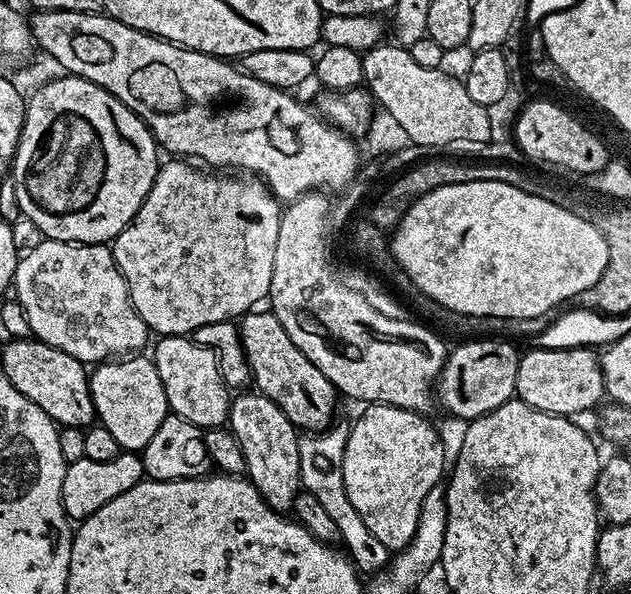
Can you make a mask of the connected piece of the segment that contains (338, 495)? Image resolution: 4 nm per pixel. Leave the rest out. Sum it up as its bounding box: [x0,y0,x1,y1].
[298,423,376,574]

